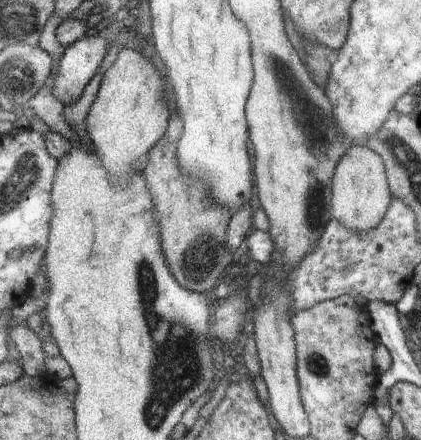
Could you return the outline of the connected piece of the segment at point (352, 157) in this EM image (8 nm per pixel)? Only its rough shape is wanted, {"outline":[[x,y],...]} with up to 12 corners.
{"outline":[[354,145],[333,175],[332,220],[370,232],[389,212],[385,162]]}

